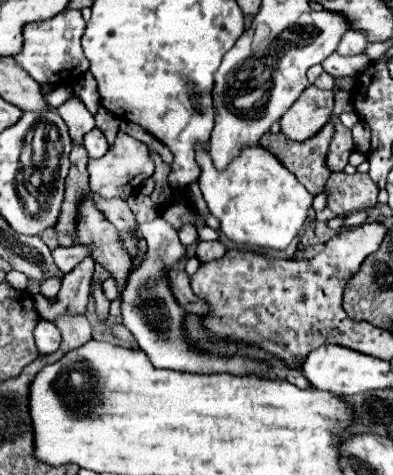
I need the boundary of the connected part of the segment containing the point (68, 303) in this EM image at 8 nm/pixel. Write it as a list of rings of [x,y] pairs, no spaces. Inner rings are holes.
[[[86,258],[72,272],[68,272],[68,276],[62,278],[58,300],[52,306],[48,306],[48,300],[44,296],[36,294],[34,304],[38,314],[50,322],[58,320],[60,316],[84,316],[90,298],[92,274],[94,274],[94,260]]]

